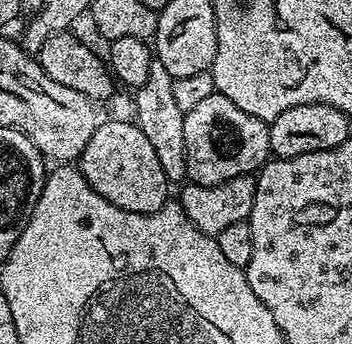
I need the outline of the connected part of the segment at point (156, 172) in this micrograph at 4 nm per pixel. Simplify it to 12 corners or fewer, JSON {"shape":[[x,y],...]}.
{"shape":[[135,121],[104,122],[78,169],[110,204],[159,214],[170,183]]}

